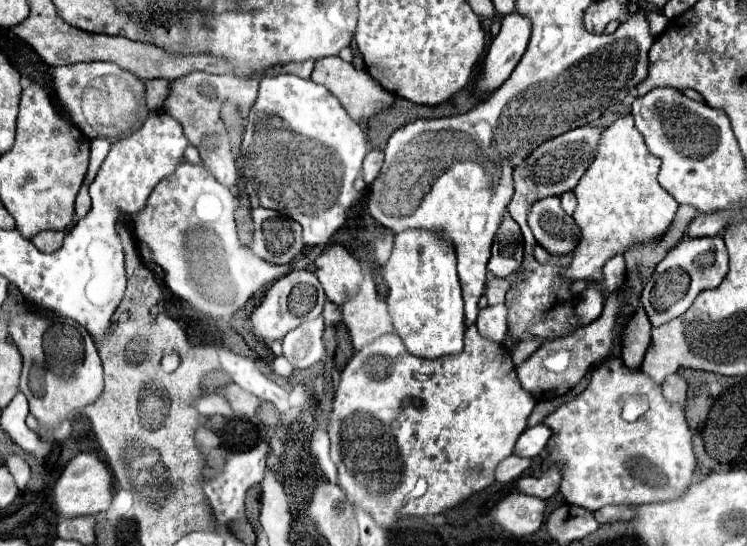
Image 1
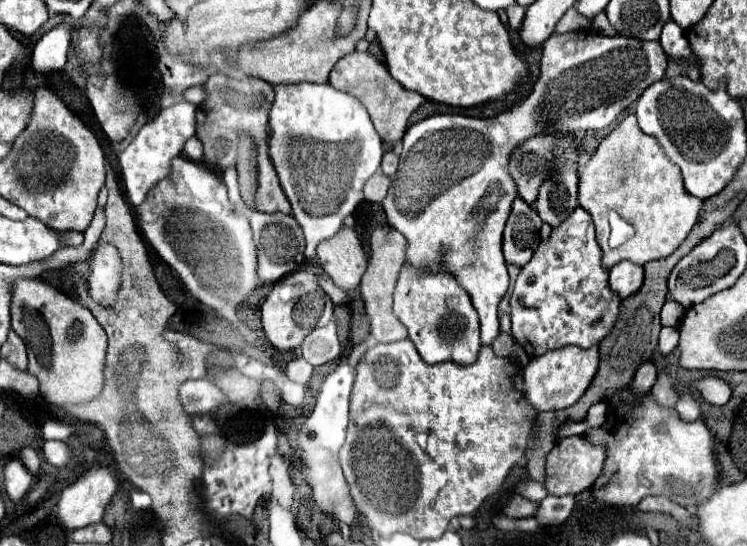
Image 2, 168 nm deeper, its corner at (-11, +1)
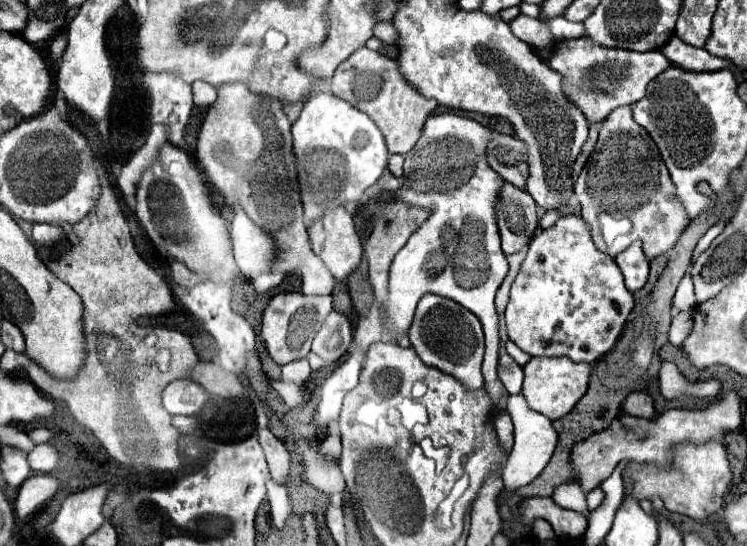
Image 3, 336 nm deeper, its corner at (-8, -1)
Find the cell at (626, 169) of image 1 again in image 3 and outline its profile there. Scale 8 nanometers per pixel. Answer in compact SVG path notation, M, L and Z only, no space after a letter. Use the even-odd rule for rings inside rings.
M628 105L612 111L608 119L602 121L598 143L574 183L574 193L594 245L610 257L616 257L640 239L646 257L654 259L672 249L688 227L688 215L684 207L680 207L676 187L662 155L648 131L632 119L632 109Z

